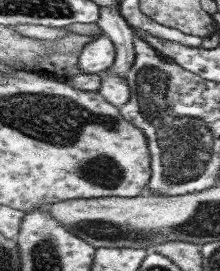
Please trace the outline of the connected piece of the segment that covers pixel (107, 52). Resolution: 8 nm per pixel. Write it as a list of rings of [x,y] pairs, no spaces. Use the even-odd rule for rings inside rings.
[[[104,34],[104,37],[98,37],[84,45],[79,55],[79,68],[84,74],[99,74],[108,70],[115,60],[115,47],[110,39]]]

